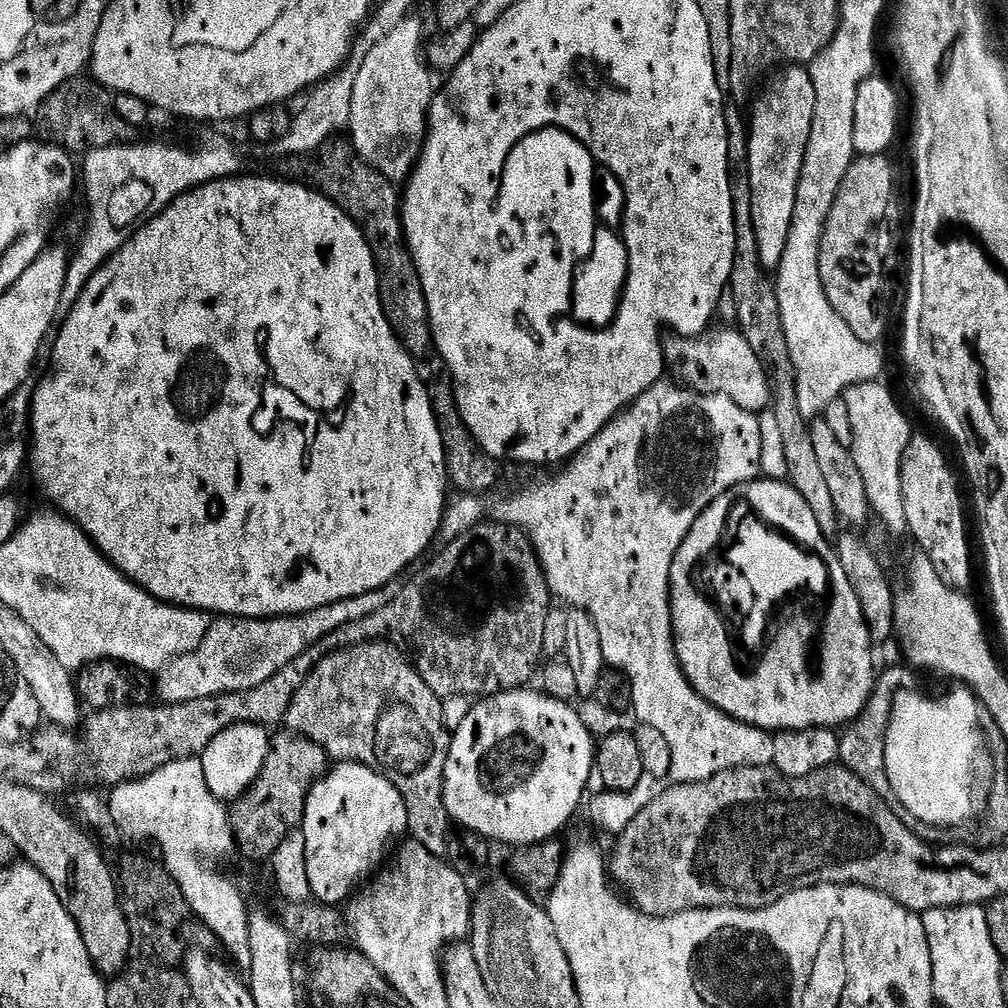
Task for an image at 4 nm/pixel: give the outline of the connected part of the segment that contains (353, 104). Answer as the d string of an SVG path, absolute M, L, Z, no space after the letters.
M409 14L405 20L398 22L398 26L394 26L394 30L390 30L390 34L386 34L386 38L382 38L374 50L370 50L366 62L362 62L358 70L358 78L354 82L354 98L350 102L350 143L364 163L390 181L407 181L420 160L420 152L428 138L428 111L434 95L432 79L434 76L426 59L424 24L416 14Z

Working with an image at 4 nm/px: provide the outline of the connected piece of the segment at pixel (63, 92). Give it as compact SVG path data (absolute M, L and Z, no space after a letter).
M77 78L67 80L54 94L45 98L36 116L36 128L40 131L39 139L51 142L69 154L87 154L94 150L112 148L116 144L131 144L137 139L137 129L132 128L122 118L118 118L116 101L109 92L95 79Z

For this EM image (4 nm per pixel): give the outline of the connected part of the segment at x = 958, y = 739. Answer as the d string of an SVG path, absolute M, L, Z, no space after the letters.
M911 690L902 691L896 695L886 734L886 774L894 789L895 801L901 808L910 810L919 821L939 828L959 827L975 817L976 792L973 786L980 768L989 767L988 748L984 745L984 732L976 713L978 704L971 695L968 696L960 696L957 700L927 700Z

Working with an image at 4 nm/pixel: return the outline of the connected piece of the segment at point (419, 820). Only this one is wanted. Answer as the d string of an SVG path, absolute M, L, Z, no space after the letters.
M373 642L359 644L353 648L344 648L340 652L331 652L326 658L322 658L322 662L318 662L315 670L310 674L310 678L306 678L306 682L302 682L302 690L298 690L298 694L294 694L294 702L290 702L286 724L291 731L310 738L310 742L318 742L318 746L322 746L324 753L333 761L364 764L370 770L374 770L380 776L388 779L393 786L400 790L402 798L406 802L406 814L408 815L407 835L411 839L418 841L422 846L426 846L426 850L430 850L430 854L441 858L447 857L450 817L444 801L444 771L446 770L448 751L452 745L452 737L444 721L444 700L436 696L434 690L430 690L430 686L426 686L426 682L422 682L422 678L417 674L416 669L412 667L412 661L399 648L387 642Z

